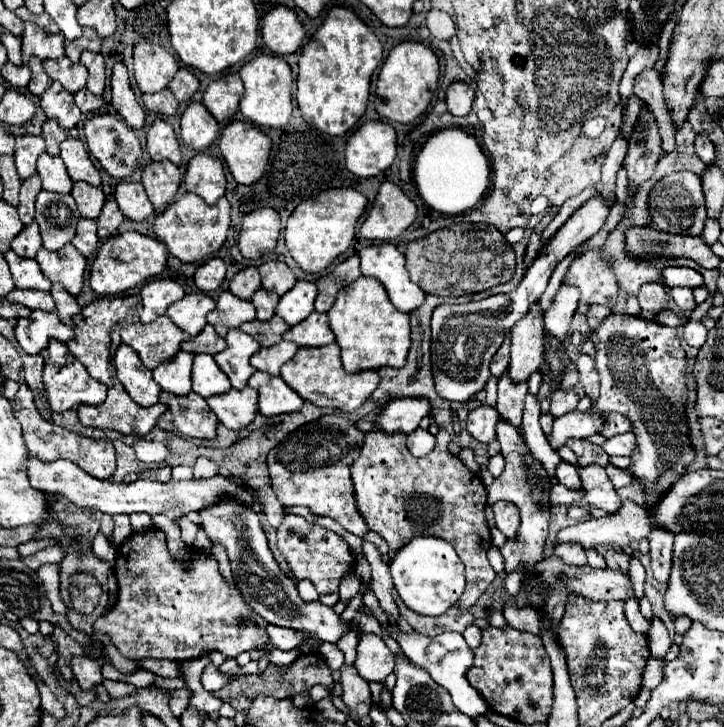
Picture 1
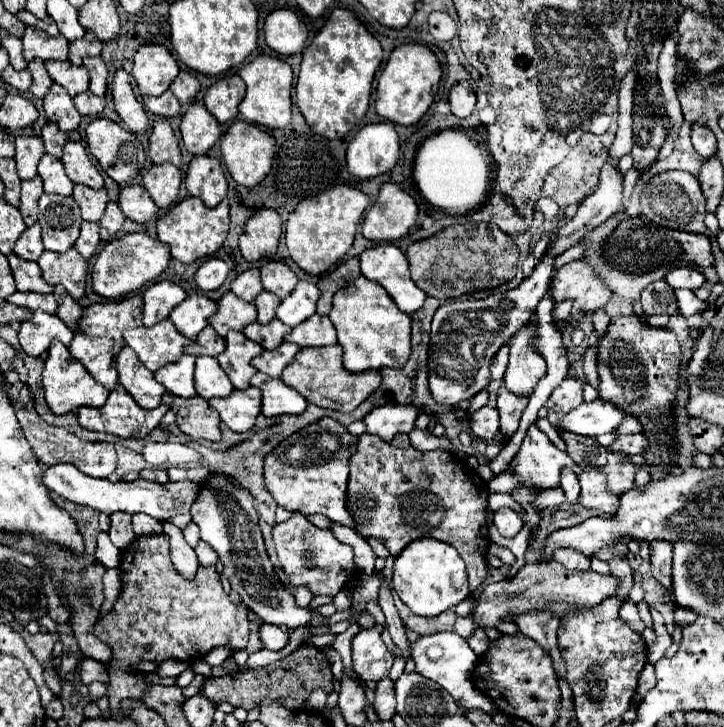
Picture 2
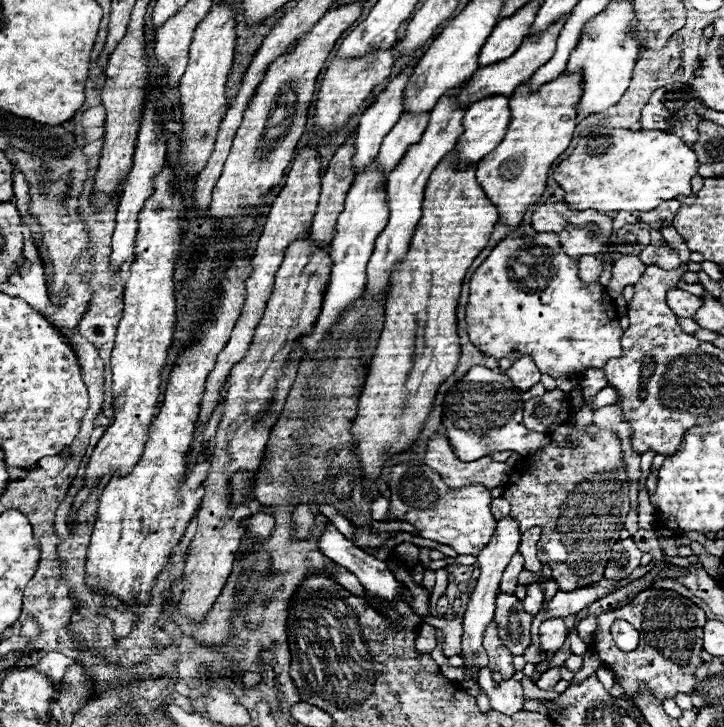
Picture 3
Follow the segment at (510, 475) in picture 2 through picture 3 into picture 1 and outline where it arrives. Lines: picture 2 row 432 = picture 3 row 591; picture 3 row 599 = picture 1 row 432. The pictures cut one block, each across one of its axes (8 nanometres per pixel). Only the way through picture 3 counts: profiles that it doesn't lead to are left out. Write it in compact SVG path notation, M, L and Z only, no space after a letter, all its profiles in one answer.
M528 394L524 400L524 420L522 420L522 428L524 428L524 442L530 450L530 456L540 462L540 466L546 470L550 480L556 480L556 466L560 462L564 462L560 458L560 454L550 446L546 434L540 428L540 404L536 402L534 394Z

